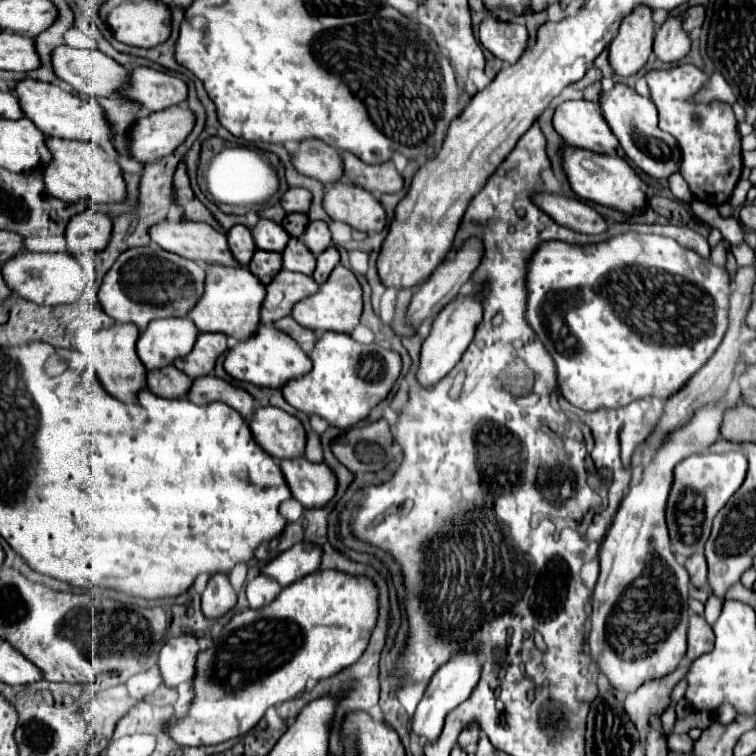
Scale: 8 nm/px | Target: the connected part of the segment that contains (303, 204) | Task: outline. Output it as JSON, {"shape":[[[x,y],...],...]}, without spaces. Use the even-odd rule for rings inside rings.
{"shape":[[[289,188],[283,194],[283,208],[285,212],[309,212],[311,206],[311,192],[305,188]]]}

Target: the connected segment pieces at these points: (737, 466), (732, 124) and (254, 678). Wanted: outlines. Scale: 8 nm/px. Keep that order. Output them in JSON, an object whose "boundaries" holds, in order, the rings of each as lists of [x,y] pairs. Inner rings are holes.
{"boundaries":[[[[707,452],[701,456],[689,456],[675,466],[675,482],[667,504],[667,526],[675,552],[683,556],[703,552],[703,546],[711,532],[713,518],[743,484],[745,472],[747,472],[747,458],[743,452],[729,452],[729,454]]],[[[677,64],[667,70],[651,70],[645,74],[645,78],[649,84],[651,100],[659,110],[661,130],[669,132],[679,142],[683,154],[679,174],[689,184],[693,196],[711,206],[729,202],[729,196],[743,172],[741,136],[731,106],[719,100],[709,104],[693,102],[693,96],[709,82],[709,76],[693,64]],[[693,116],[699,116],[699,120],[693,120]]],[[[317,570],[307,574],[305,578],[283,588],[271,604],[259,610],[235,614],[215,640],[215,654],[211,654],[211,648],[199,654],[191,712],[181,722],[173,722],[169,726],[169,736],[181,746],[209,746],[249,732],[265,716],[267,708],[299,696],[305,690],[307,680],[323,680],[355,664],[367,648],[377,616],[377,584],[367,576],[353,576],[341,570]]]]}

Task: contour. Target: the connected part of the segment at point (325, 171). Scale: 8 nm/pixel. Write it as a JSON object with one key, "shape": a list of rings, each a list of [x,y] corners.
{"shape":[[[319,140],[301,142],[299,152],[293,154],[293,164],[297,172],[315,178],[325,186],[333,186],[343,178],[341,152]]]}

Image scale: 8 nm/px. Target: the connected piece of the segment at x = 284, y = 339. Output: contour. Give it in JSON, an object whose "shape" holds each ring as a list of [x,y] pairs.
{"shape":[[[259,326],[251,340],[239,342],[229,350],[225,358],[225,372],[239,382],[249,382],[263,388],[283,388],[285,382],[305,376],[311,370],[311,358],[301,350],[301,346],[287,334],[273,326]]]}

